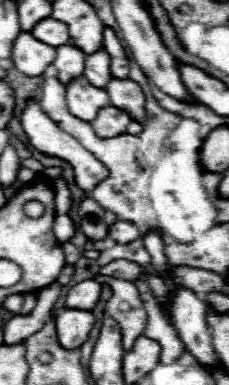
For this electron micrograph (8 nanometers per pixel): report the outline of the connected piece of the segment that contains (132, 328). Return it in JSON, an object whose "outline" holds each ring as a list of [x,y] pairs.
{"outline":[[[110,277],[106,281],[114,295],[106,303],[106,313],[116,319],[116,323],[122,329],[122,343],[124,349],[132,349],[134,341],[142,335],[144,325],[146,325],[146,311],[140,301],[140,293],[134,283],[124,281],[124,279],[114,279]]]}

